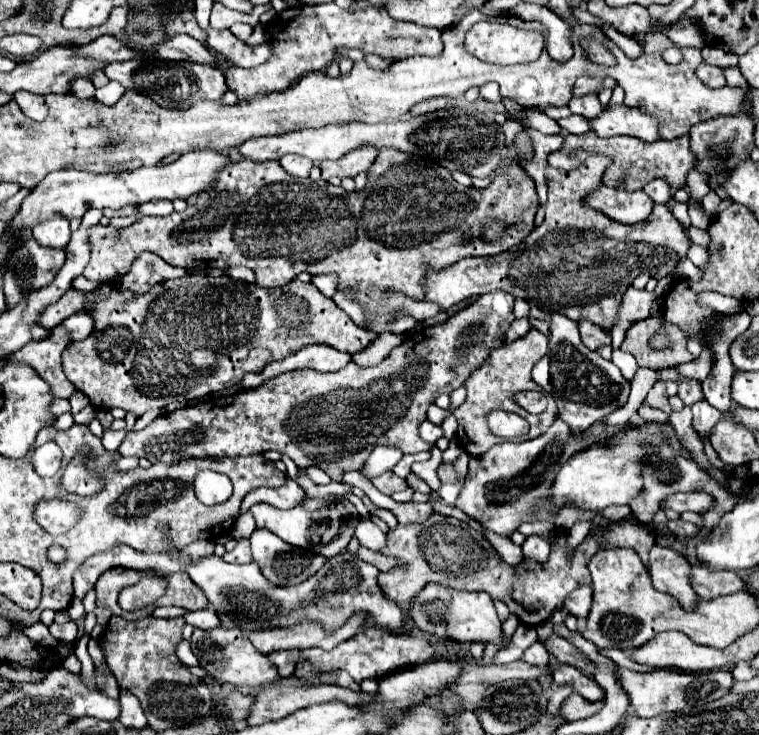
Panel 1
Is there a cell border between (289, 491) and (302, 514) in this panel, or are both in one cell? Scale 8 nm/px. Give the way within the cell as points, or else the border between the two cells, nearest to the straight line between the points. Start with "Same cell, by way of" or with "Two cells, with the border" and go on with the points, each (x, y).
Two cells, with the border (249, 510), (257, 503), (268, 503), (281, 509), (290, 509), (295, 505), (301, 504), (305, 495)

